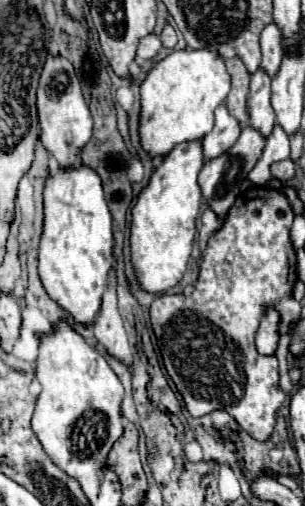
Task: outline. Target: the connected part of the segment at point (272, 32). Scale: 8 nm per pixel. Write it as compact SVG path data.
M275 24L265 26L265 30L261 32L261 52L263 52L261 68L265 70L265 74L269 74L269 78L273 78L273 74L277 74L277 70L281 66L281 58L283 58L281 30Z

